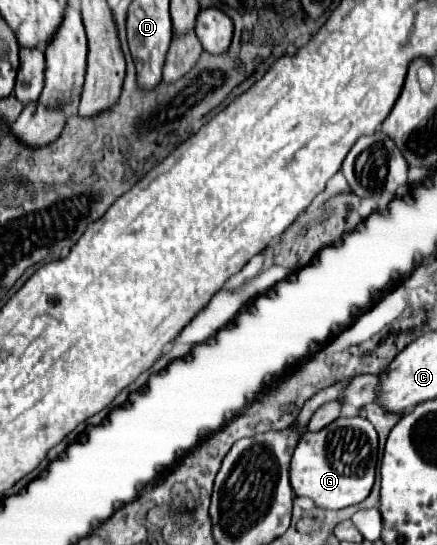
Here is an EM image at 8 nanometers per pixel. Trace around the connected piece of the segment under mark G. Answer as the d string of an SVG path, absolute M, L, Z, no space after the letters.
M361 416L337 418L319 432L305 432L301 436L291 458L291 486L297 492L297 496L311 498L319 508L339 510L359 504L369 496L375 482L375 468L377 468L377 432L373 424Z

